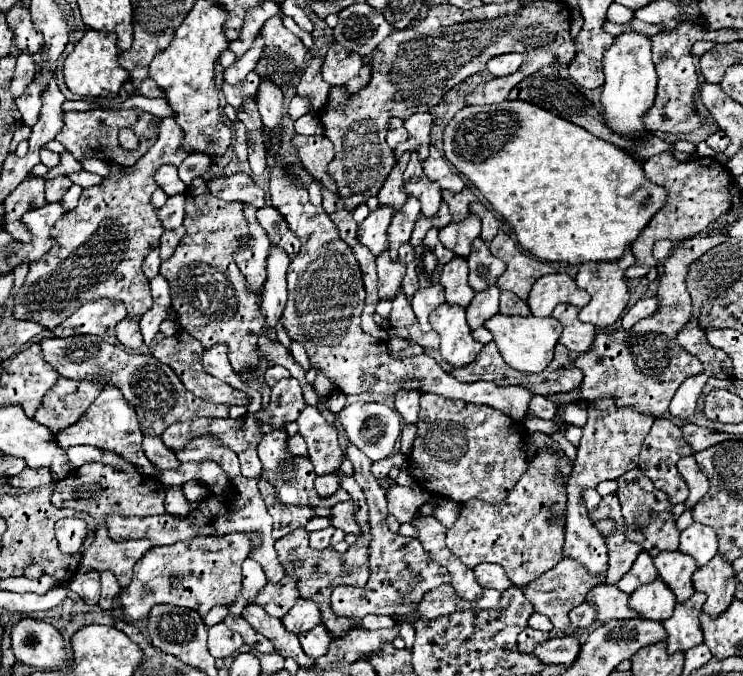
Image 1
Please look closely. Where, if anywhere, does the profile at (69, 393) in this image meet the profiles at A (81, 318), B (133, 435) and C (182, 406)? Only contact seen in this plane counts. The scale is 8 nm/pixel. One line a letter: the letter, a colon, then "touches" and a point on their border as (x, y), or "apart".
A: apart
B: touches (84, 412)
C: touches (81, 381)

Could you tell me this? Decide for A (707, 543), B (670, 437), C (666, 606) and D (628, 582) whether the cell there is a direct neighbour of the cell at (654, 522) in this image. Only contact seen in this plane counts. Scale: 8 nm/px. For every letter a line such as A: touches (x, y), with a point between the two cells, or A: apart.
A: touches (679, 540)
B: touches (662, 492)
C: apart
D: touches (647, 553)

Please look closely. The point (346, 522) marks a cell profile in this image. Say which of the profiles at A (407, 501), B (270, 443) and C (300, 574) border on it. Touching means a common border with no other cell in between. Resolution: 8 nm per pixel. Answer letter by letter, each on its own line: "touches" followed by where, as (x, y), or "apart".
A: apart
B: touches (340, 502)
C: touches (355, 517)

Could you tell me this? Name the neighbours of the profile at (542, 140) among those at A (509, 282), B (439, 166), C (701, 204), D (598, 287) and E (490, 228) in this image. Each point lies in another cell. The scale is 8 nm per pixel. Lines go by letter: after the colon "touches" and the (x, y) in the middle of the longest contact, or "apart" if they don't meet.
A: touches (527, 251)
B: touches (451, 166)
C: touches (657, 210)
D: touches (606, 260)
E: touches (496, 213)

